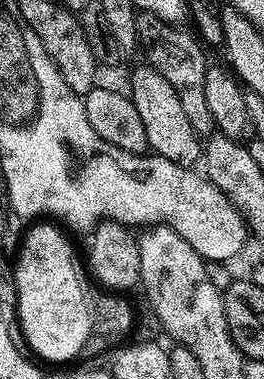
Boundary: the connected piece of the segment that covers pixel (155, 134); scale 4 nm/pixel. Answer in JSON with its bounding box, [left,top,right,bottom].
[130,65,201,167]

